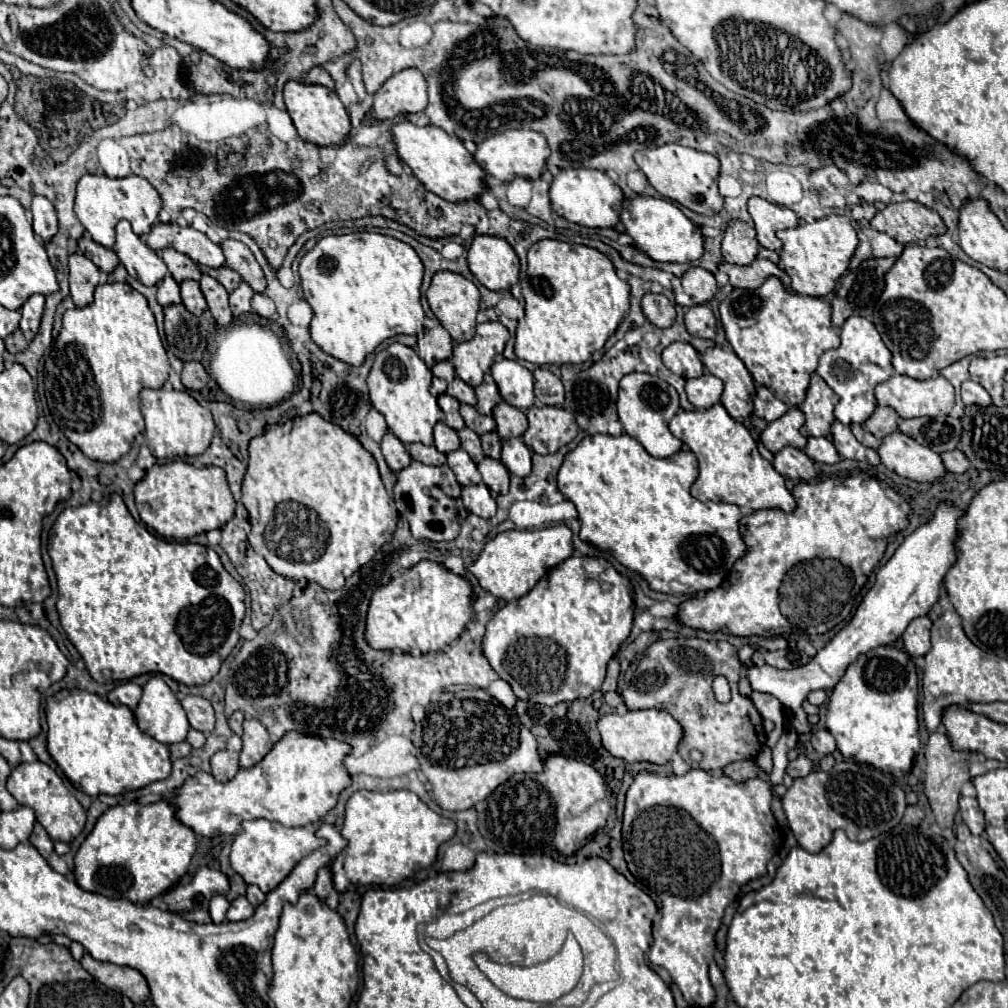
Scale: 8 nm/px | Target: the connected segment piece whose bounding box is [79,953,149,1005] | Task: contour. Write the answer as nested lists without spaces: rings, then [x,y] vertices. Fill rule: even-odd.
[[[85,953],[79,963],[99,983],[103,983],[105,987],[109,987],[113,991],[119,991],[119,993],[127,995],[135,1005],[149,999],[149,985],[137,969],[113,965],[113,963],[107,963],[107,961],[97,961],[89,953]]]

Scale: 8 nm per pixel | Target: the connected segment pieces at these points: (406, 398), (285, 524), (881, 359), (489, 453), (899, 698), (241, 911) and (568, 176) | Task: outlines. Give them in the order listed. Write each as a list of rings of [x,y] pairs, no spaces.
[[[391,343],[387,349],[379,351],[371,373],[367,377],[371,405],[385,417],[391,433],[405,445],[411,443],[433,443],[433,425],[443,421],[445,415],[437,405],[437,399],[429,393],[431,371],[419,359],[419,355],[401,343]]]
[[[317,413],[271,425],[263,435],[251,439],[241,501],[249,511],[253,535],[261,537],[257,551],[265,557],[269,567],[283,577],[293,581],[307,579],[327,591],[341,589],[349,575],[375,557],[375,553],[393,537],[399,517],[381,483],[373,455],[365,451],[353,435],[325,421]]]
[[[853,315],[841,327],[841,345],[821,355],[817,373],[839,395],[839,403],[835,407],[837,421],[845,425],[865,423],[877,407],[875,395],[873,395],[875,385],[885,383],[893,373],[891,351],[885,347],[885,343],[881,341],[881,335],[877,333],[877,329],[873,327],[869,319]]]
[[[495,431],[485,433],[485,435],[481,437],[481,445],[483,445],[483,453],[485,453],[485,457],[499,459],[499,455],[501,455],[501,439],[497,437]]]
[[[875,647],[859,655],[843,673],[827,703],[827,729],[845,759],[869,763],[893,777],[909,775],[919,741],[917,671],[911,657],[895,647]]]
[[[237,897],[235,901],[231,901],[231,907],[227,911],[227,919],[229,921],[243,921],[249,919],[253,915],[255,907],[245,899],[245,897]]]
[[[579,167],[561,169],[559,175],[553,177],[553,183],[549,187],[549,199],[551,209],[571,223],[583,227],[615,227],[619,223],[619,205],[623,201],[623,193],[603,171]]]

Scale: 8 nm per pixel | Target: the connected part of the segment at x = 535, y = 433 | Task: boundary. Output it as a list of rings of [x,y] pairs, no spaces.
[[[535,405],[527,411],[529,429],[523,435],[525,445],[539,455],[553,455],[575,439],[579,427],[575,417],[563,407]]]

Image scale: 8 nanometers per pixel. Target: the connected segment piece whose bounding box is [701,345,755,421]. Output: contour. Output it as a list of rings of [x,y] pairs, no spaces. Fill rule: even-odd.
[[[719,345],[709,347],[701,357],[705,369],[719,377],[725,385],[721,403],[727,413],[737,421],[745,421],[753,413],[755,397],[755,383],[745,363],[733,351],[725,351]]]

